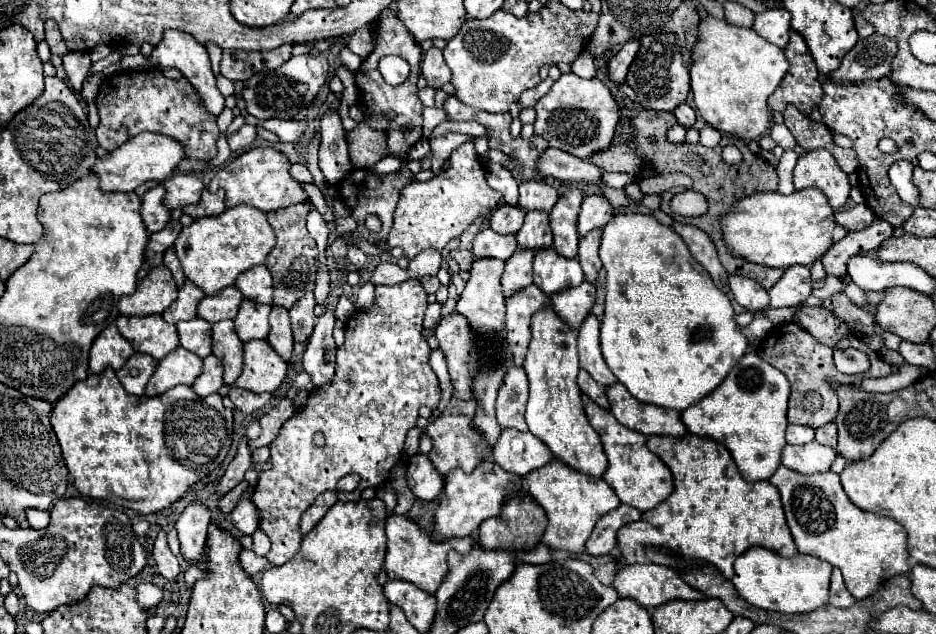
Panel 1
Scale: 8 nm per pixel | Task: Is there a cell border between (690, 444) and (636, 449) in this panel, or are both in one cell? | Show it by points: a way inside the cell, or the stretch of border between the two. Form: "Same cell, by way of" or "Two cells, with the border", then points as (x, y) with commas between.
Two cells, with the border (642, 513), (657, 507), (674, 490), (672, 472), (658, 455), (648, 449), (646, 445), (648, 437)

